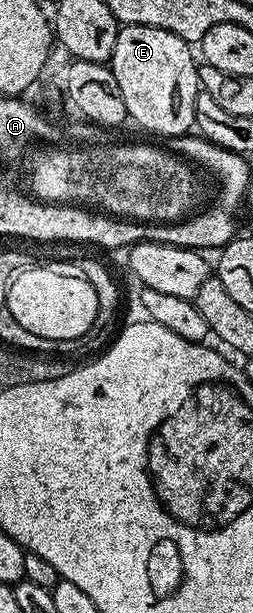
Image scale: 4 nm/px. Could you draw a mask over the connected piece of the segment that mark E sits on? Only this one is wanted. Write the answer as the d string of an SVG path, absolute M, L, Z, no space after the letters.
M150 25L121 26L118 41L114 41L114 53L110 66L114 73L114 81L118 81L118 89L122 89L122 101L126 101L128 119L138 126L153 131L156 135L186 135L193 130L196 122L196 102L202 93L198 59L193 48L182 37L170 33L166 29L154 29Z

